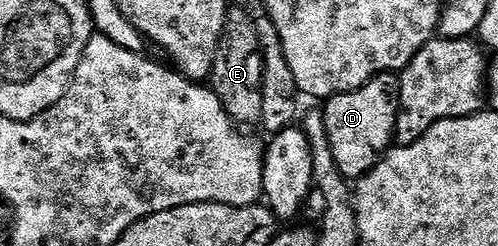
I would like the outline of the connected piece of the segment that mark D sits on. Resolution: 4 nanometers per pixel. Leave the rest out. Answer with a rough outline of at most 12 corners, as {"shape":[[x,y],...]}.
{"shape":[[399,76],[327,98],[330,151],[349,179],[394,145]]}

